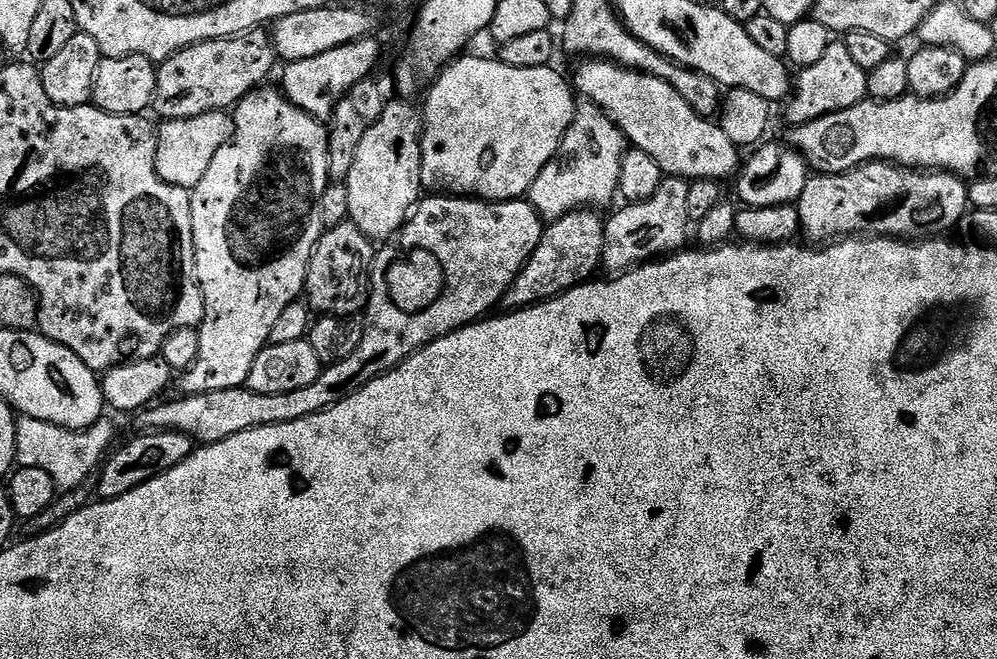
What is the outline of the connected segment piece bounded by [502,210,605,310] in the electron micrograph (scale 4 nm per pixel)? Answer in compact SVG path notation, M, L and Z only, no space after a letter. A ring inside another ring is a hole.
M592 210L568 212L545 227L534 254L530 254L526 266L510 290L506 290L502 301L505 309L532 308L543 300L569 292L578 284L589 283L599 273L596 271L601 271L605 221L596 215Z

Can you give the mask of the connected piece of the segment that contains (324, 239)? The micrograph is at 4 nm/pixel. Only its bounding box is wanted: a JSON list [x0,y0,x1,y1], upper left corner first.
[303,222,373,318]

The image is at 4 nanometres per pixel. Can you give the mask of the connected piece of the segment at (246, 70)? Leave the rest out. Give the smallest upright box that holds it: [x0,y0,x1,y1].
[152,27,278,121]

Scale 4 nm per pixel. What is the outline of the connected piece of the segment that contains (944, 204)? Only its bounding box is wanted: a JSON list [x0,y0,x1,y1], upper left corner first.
[796,162,970,242]

